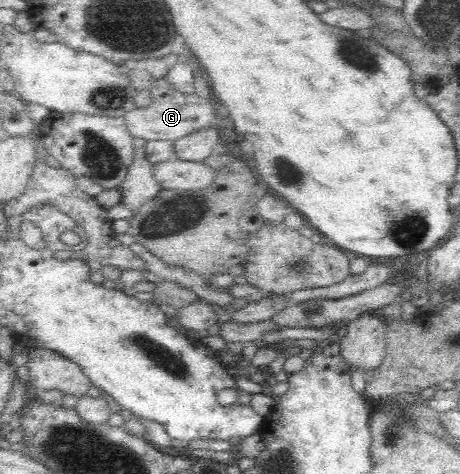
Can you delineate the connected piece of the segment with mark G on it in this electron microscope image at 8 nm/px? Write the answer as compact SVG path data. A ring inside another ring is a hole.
M164 77L154 79L149 90L153 101L148 108L133 109L122 116L133 138L137 137L146 141L168 141L174 144L178 139L186 138L194 132L202 132L206 128L221 124L220 117L215 113L216 105L213 101L201 99L195 93L184 95L174 92Z

